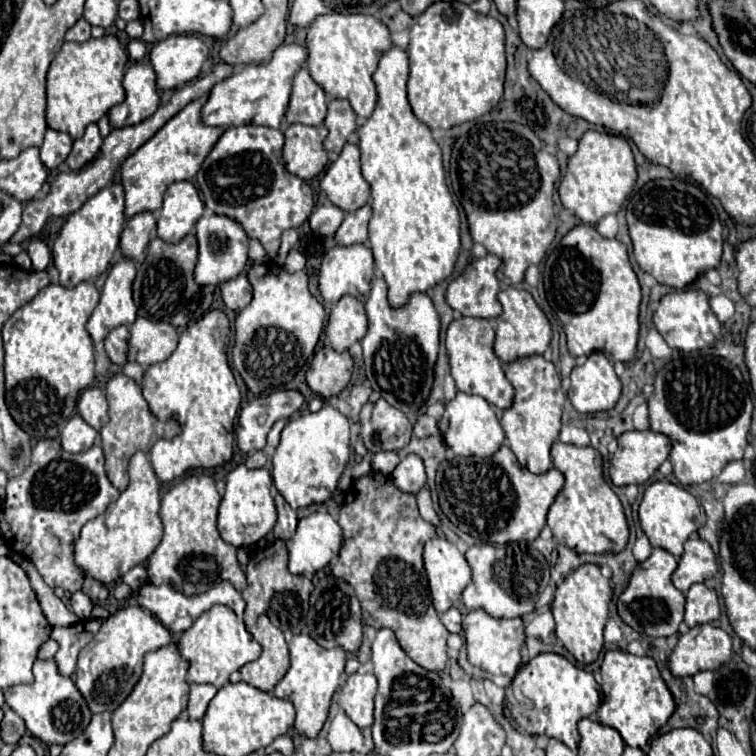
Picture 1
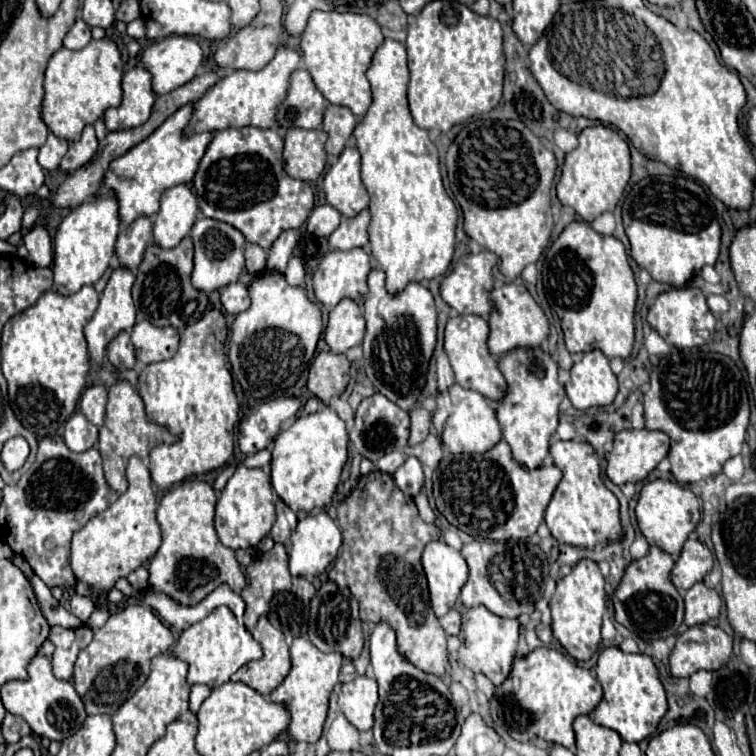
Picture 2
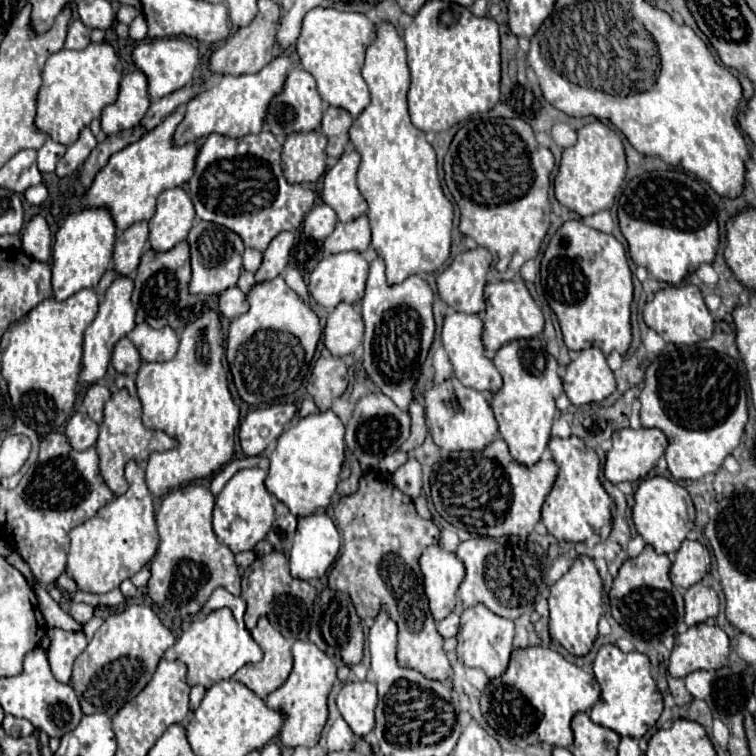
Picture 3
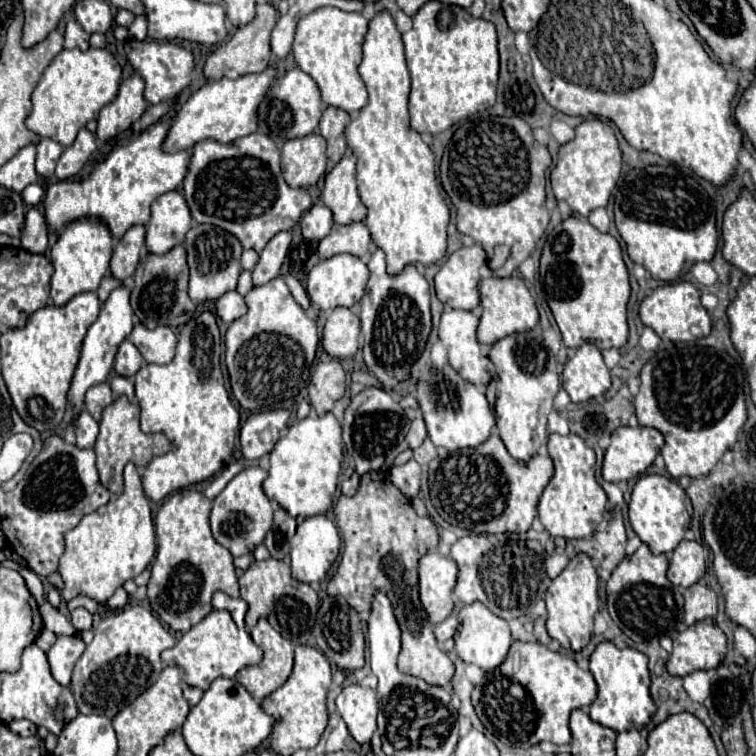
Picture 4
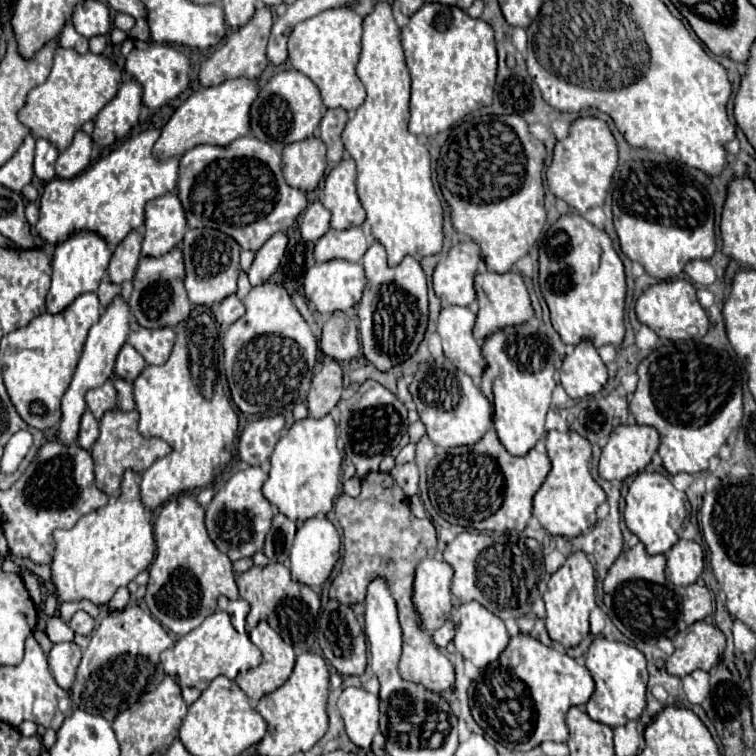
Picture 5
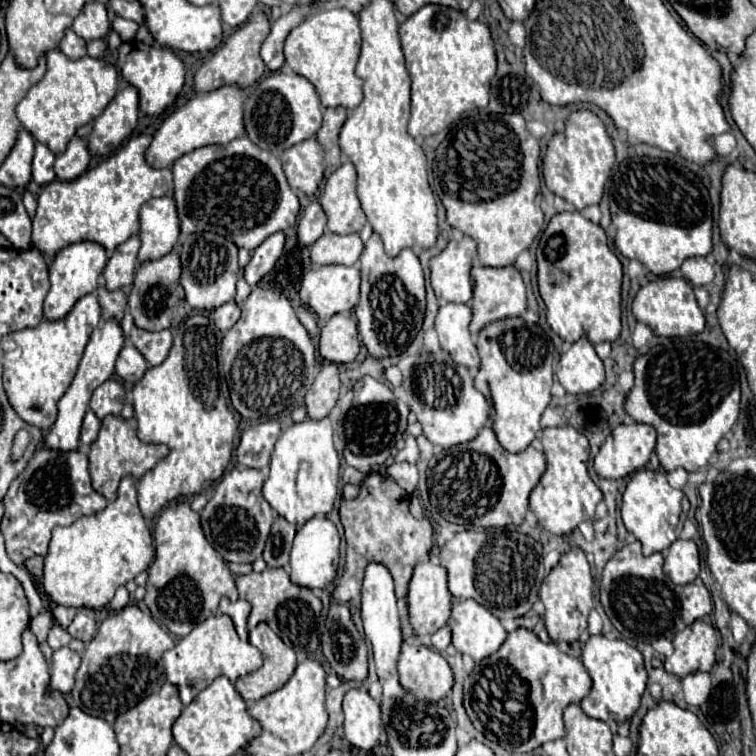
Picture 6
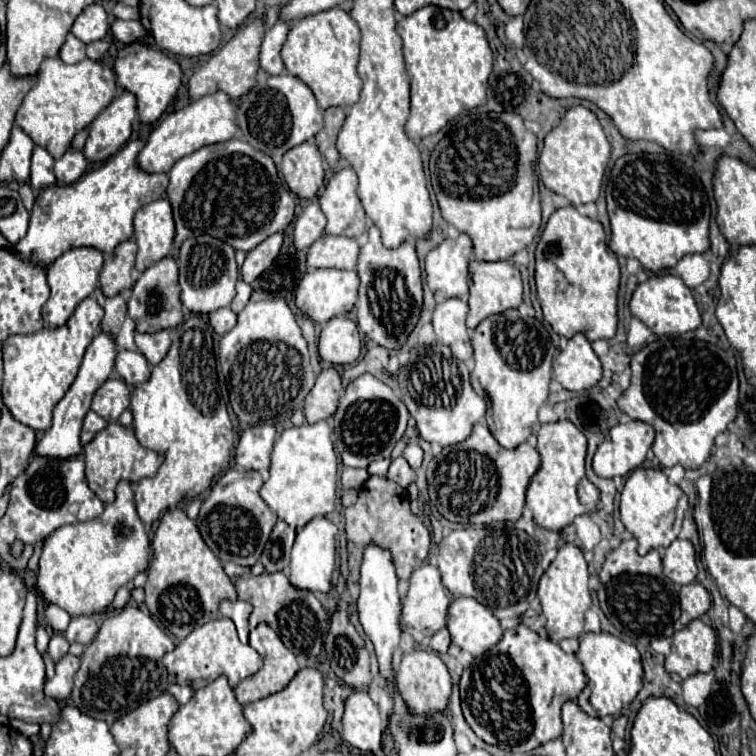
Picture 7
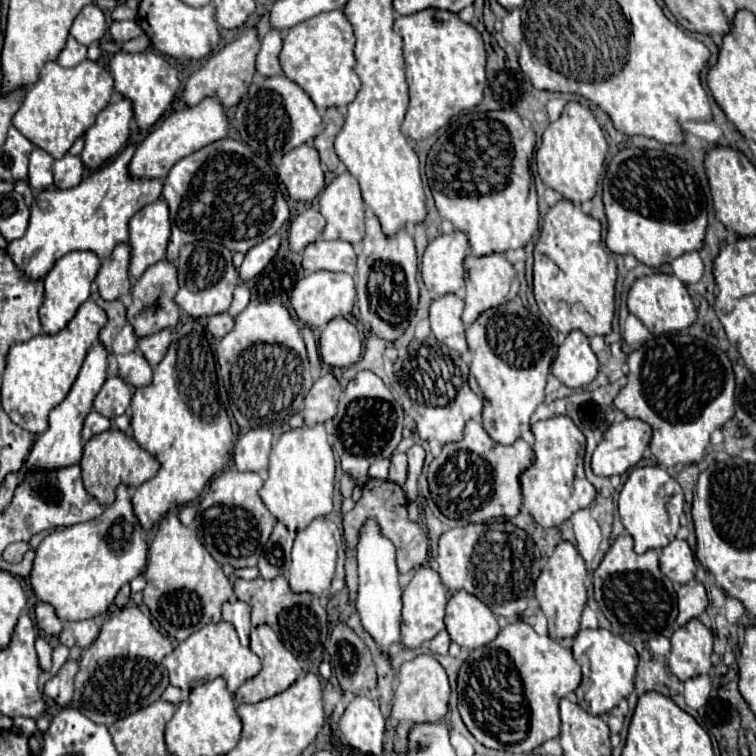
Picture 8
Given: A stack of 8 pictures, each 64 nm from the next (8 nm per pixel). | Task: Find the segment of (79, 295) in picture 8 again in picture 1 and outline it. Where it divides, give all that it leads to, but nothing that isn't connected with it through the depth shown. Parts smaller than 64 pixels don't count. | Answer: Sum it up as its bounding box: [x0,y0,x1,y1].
[52,182,124,288]

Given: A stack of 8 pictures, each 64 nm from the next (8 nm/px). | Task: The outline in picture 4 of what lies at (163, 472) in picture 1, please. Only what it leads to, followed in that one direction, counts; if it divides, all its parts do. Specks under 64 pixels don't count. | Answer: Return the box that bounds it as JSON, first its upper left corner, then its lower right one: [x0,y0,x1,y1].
[136,312,238,504]

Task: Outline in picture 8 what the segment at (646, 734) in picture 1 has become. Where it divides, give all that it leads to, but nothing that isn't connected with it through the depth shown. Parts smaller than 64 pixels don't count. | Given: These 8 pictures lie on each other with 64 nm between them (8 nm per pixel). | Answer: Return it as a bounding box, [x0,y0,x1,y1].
[572,628,638,716]

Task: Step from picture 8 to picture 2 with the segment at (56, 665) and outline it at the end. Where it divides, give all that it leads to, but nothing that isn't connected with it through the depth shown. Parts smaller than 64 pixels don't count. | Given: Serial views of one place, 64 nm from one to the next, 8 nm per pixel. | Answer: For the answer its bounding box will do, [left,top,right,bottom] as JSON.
[30,576,82,628]

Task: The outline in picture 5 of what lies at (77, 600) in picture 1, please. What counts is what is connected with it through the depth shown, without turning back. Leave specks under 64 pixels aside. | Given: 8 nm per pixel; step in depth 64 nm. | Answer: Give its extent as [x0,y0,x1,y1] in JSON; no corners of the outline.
[70,612,94,636]

